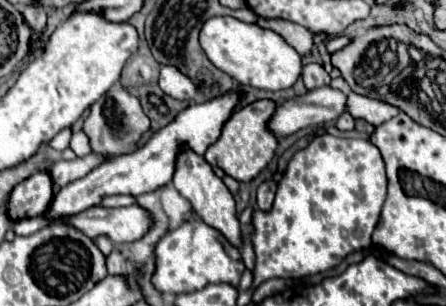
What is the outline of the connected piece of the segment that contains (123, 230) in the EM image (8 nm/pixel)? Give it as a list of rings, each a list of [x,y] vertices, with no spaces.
[[[134,204],[128,208],[92,206],[90,210],[74,214],[62,222],[74,226],[76,230],[92,238],[94,244],[98,236],[106,236],[114,242],[114,246],[122,242],[134,242],[142,238],[150,228],[148,212]]]

